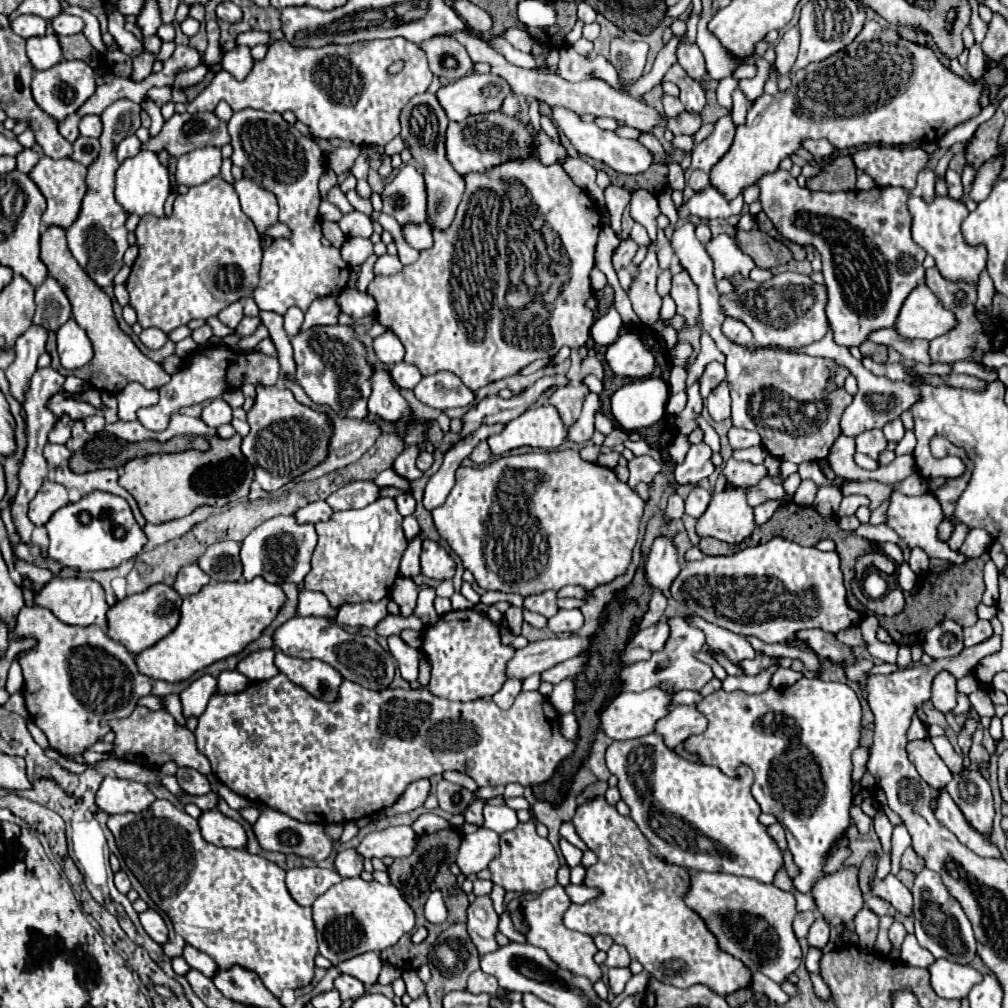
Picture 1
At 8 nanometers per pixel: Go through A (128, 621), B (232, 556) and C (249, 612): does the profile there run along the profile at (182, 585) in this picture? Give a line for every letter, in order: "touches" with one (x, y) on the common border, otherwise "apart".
A: touches (176, 591)
B: touches (204, 571)
C: touches (196, 592)

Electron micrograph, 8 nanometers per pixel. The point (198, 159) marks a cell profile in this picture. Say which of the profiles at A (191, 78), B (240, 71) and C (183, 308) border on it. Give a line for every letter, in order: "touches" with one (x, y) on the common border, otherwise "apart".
A: apart
B: apart
C: touches (204, 182)

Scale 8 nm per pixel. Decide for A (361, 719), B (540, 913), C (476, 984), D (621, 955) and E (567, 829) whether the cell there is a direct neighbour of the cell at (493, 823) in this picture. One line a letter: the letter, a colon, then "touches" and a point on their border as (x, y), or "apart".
A: apart
B: apart
C: apart
D: apart
E: apart

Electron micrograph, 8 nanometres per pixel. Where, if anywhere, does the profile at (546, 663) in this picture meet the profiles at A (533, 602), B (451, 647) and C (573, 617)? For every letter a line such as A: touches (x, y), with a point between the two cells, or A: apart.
A: apart
B: touches (506, 663)
C: touches (562, 634)

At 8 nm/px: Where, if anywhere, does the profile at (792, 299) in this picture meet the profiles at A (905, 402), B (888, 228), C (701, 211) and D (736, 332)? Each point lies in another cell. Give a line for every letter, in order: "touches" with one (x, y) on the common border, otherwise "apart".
A: touches (814, 341)
B: touches (825, 304)
C: apart
D: touches (744, 324)

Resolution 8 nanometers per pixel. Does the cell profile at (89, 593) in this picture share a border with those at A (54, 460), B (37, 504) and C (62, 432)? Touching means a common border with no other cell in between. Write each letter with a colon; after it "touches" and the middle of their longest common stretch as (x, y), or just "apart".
A: apart
B: apart
C: apart

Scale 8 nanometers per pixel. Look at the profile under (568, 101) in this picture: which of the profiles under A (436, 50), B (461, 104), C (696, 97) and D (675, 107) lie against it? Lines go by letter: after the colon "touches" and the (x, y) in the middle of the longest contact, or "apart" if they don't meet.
A: touches (462, 46)
B: touches (503, 78)
C: touches (691, 112)
D: touches (677, 116)

